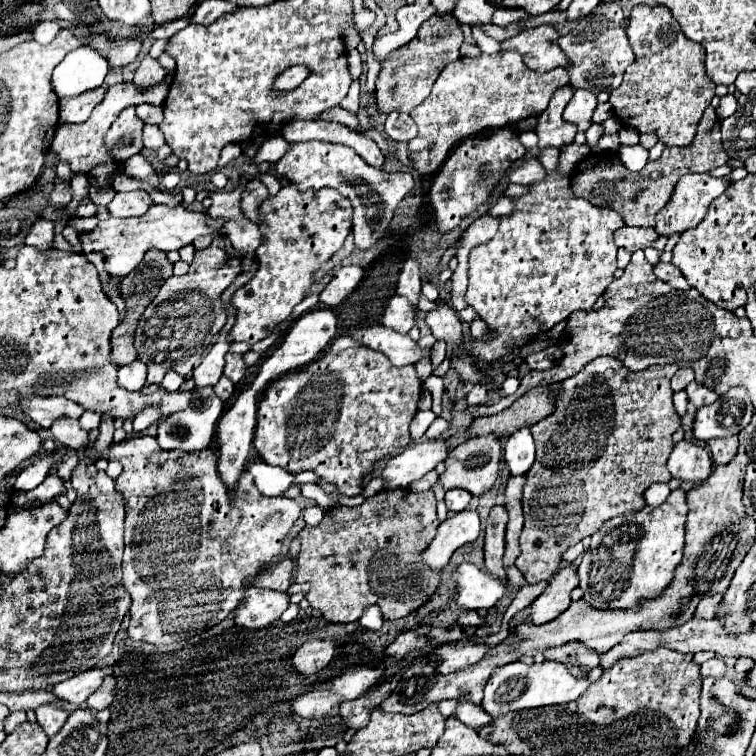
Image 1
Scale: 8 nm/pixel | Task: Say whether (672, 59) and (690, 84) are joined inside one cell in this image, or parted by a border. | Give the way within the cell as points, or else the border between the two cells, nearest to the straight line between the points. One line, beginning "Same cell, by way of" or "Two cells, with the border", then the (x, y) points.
Same cell, by way of (675, 74)

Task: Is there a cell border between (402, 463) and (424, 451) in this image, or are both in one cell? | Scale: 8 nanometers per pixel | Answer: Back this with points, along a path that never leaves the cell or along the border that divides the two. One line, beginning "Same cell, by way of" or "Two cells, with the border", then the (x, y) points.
Same cell, by way of (413, 455)

